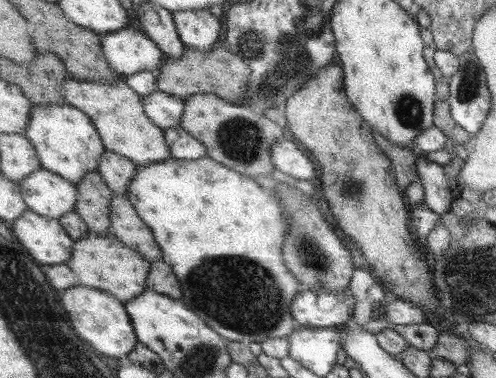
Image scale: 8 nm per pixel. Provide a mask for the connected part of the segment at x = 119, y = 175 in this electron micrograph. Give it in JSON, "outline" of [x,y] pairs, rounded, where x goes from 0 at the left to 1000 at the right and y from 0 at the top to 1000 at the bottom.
{"outline":[[[214,397],[202,413],[202,444],[198,452],[210,466],[214,484],[230,511],[258,519],[264,479],[278,444],[278,437],[270,434],[260,415]]]}

